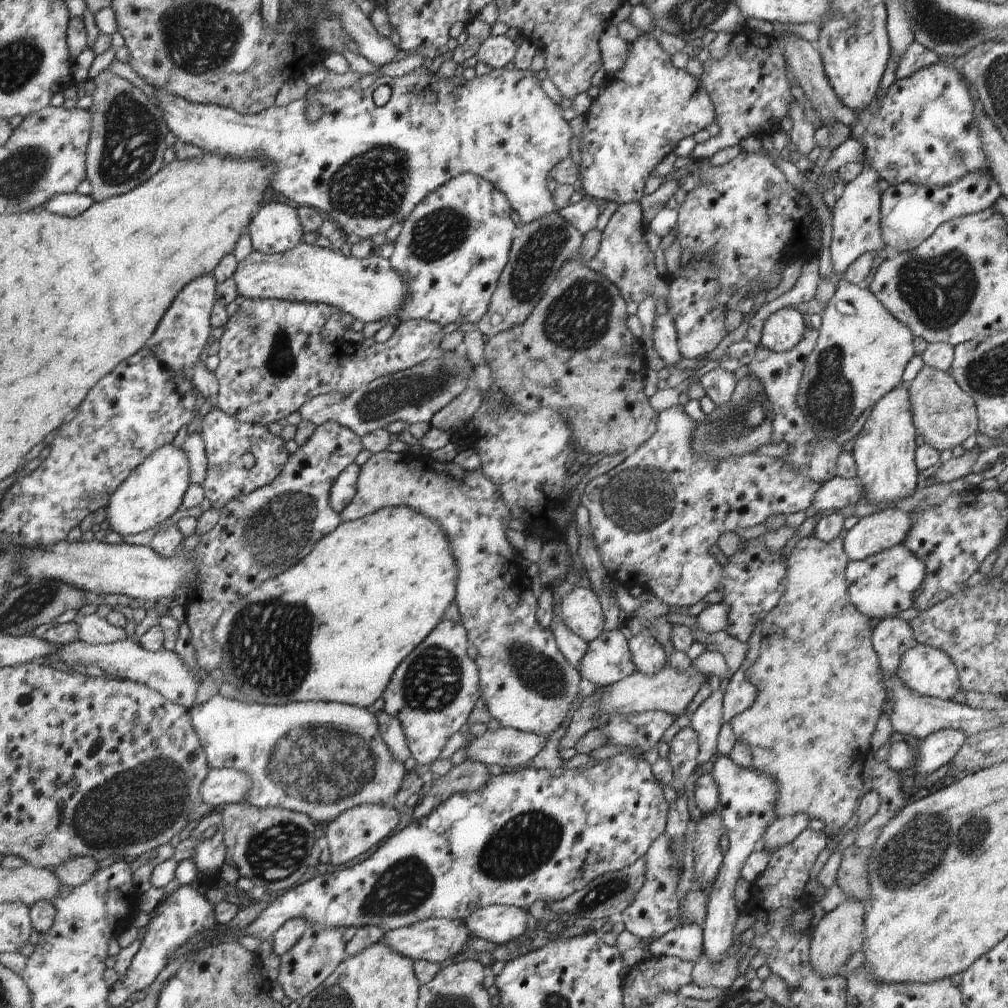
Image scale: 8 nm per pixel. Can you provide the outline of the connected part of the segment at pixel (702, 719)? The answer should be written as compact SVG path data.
M720 690L712 691L712 694L698 707L692 716L690 727L696 732L699 743L699 754L697 756L697 765L704 765L710 758L717 754L717 739L723 726L722 712L723 694Z

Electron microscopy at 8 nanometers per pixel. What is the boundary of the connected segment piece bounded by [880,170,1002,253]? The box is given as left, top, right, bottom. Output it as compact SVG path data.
M968 172L960 180L950 182L948 186L920 186L920 184L896 184L881 195L880 226L882 226L882 241L885 247L892 247L902 253L914 250L920 246L934 232L938 226L952 218L966 217L976 212L990 208L1001 197L1001 191L992 177L987 172Z

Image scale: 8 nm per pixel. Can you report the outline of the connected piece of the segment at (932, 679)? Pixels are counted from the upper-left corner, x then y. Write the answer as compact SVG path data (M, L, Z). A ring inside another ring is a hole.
M917 643L914 648L910 648L902 654L897 676L904 688L910 688L910 692L916 692L916 694L928 698L952 701L955 694L961 689L958 668L954 666L952 658L942 650L921 643Z

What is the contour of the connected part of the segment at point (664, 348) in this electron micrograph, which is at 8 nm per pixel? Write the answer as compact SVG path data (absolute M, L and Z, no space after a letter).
M668 314L656 315L652 339L653 348L666 367L673 369L684 358L678 349L678 334L674 327L674 320Z

